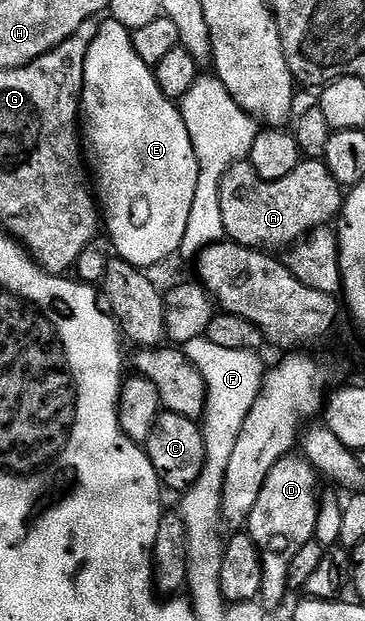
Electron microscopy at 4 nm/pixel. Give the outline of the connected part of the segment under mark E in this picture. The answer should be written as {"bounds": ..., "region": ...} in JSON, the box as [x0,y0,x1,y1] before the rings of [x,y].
{"bounds":[80,17,198,269],"region":[[[109,17],[103,18],[98,23],[98,32],[88,49],[88,57],[84,61],[84,85],[80,100],[80,139],[84,144],[84,163],[92,176],[96,202],[100,208],[101,218],[104,220],[104,231],[117,258],[128,261],[134,267],[151,269],[150,267],[156,266],[157,263],[164,262],[169,255],[177,256],[184,238],[184,229],[188,226],[188,217],[192,213],[192,201],[196,198],[198,162],[196,153],[192,149],[192,137],[188,137],[188,129],[184,125],[181,110],[176,106],[175,100],[164,97],[160,85],[156,85],[156,77],[152,68],[144,61],[140,61],[140,53],[136,53],[134,37],[130,28],[120,25],[120,21]]]}

